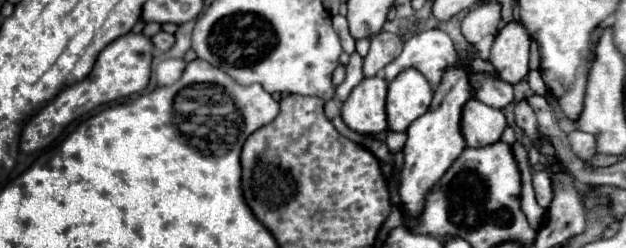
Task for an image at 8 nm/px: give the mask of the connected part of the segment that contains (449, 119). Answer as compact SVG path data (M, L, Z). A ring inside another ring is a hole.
M462 66L448 68L444 72L442 84L436 86L434 100L432 100L428 112L424 116L416 118L406 130L408 140L402 150L404 164L400 168L398 194L400 194L402 208L410 218L418 218L422 214L428 192L432 190L432 186L444 176L444 172L452 166L452 162L466 148L466 142L460 132L460 114L462 114L462 106L468 98L472 98L472 90L468 86L466 72L462 70Z

